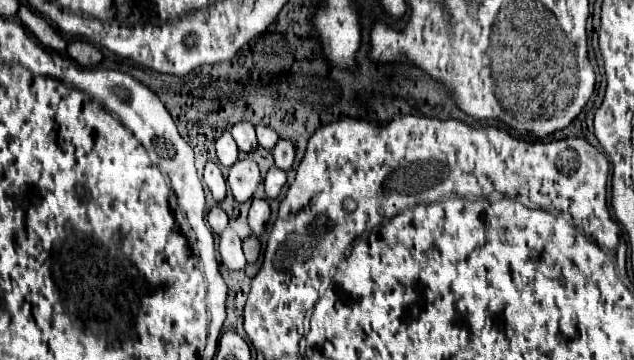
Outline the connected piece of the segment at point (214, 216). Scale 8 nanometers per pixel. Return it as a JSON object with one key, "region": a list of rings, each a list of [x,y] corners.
{"region":[[[215,206],[215,208],[211,208],[211,210],[209,210],[207,220],[209,220],[209,226],[213,228],[213,232],[215,232],[215,234],[221,234],[221,232],[227,228],[227,224],[229,224],[225,210],[223,210],[223,208],[219,208],[219,206]]]}

